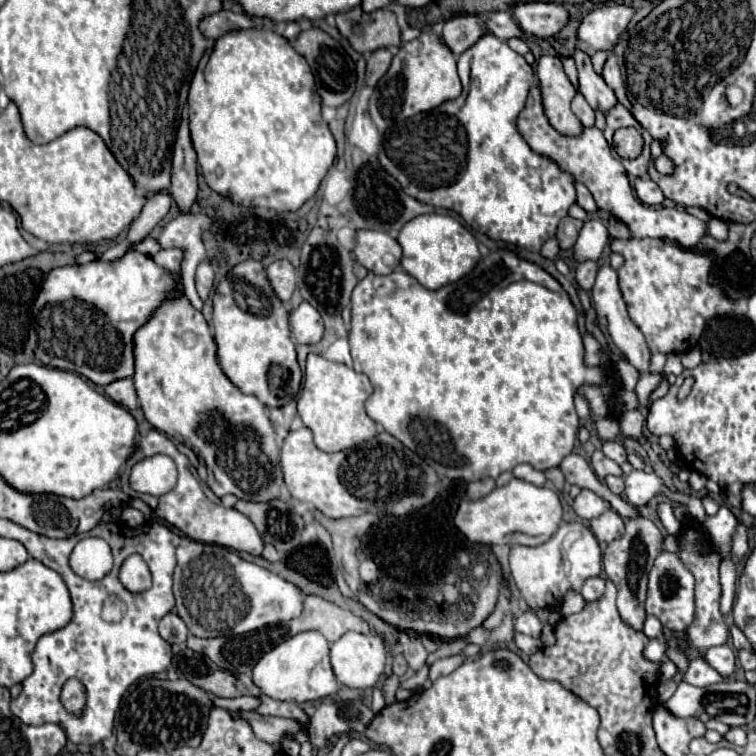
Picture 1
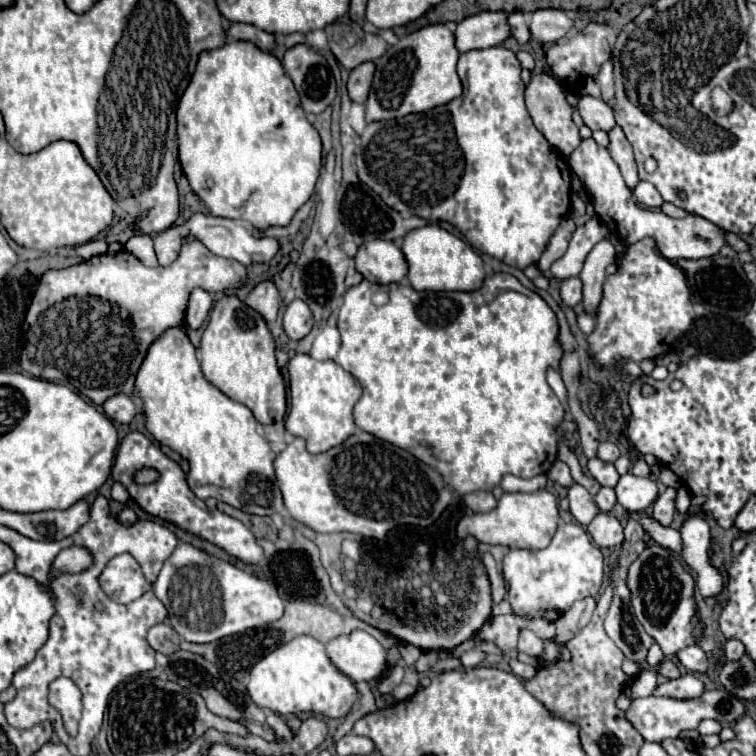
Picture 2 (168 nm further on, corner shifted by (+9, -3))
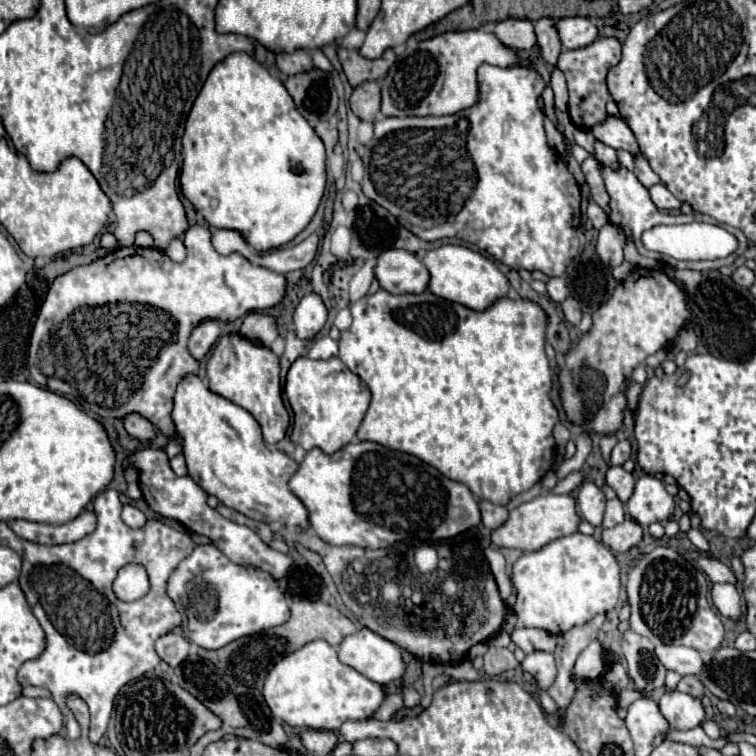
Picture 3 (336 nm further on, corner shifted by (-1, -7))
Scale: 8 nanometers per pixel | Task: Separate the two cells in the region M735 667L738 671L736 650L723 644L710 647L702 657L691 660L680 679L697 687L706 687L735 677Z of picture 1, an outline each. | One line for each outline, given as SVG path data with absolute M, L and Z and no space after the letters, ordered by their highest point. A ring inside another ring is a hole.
M727 644L719 645L716 647L710 647L703 655L709 662L709 665L715 668L720 675L725 679L735 677L735 667L738 671L738 665L736 660L736 650L732 649Z
M702 656L689 662L686 673L681 675L680 679L697 687L706 687L714 683L721 683L725 678L709 665L705 656Z

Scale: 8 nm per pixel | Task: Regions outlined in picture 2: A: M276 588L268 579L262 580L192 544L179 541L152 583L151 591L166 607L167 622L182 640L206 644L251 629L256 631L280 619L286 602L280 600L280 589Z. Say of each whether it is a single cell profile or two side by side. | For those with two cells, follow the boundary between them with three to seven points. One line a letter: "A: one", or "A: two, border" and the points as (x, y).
A: one

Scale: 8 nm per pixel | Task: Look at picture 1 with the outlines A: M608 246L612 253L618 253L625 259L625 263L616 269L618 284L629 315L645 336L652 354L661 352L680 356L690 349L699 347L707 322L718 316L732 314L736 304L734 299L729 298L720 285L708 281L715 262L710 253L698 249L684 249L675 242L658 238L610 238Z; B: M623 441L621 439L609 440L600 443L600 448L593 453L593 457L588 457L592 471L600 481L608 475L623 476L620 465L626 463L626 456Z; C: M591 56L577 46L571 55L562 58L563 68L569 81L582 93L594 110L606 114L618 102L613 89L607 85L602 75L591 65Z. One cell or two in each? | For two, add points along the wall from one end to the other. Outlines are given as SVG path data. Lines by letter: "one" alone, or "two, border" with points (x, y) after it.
A: one
B: two, border (600, 447), (601, 451), (619, 466)
C: two, border (572, 55), (577, 72), (577, 88)

